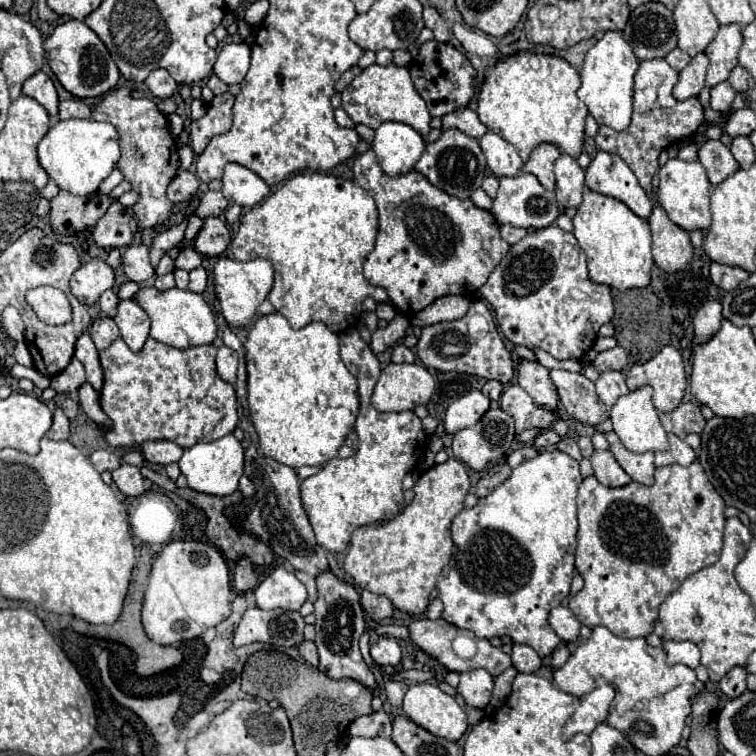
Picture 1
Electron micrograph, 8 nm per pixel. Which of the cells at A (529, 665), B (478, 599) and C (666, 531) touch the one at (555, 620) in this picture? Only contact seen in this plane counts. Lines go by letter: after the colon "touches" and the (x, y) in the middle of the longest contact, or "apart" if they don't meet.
A: apart
B: touches (551, 626)
C: touches (574, 616)

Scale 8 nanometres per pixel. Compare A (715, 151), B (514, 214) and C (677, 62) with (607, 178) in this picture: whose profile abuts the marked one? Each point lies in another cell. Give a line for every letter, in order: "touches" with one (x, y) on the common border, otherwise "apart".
A: apart
B: apart
C: apart

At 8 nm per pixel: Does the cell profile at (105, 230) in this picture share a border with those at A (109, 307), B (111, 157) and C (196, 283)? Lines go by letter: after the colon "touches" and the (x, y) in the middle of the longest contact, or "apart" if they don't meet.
A: apart
B: apart
C: apart

